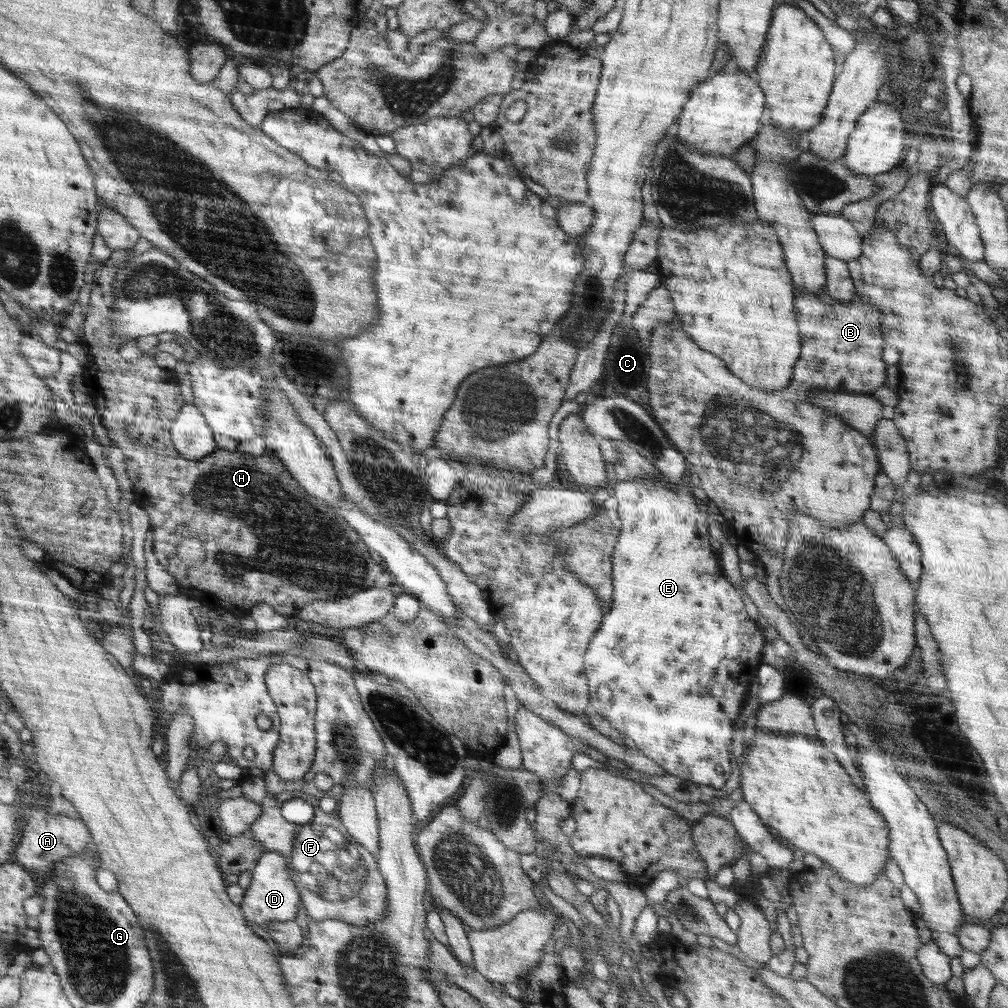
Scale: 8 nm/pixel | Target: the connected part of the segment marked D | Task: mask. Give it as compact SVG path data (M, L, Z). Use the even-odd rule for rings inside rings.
M266 851L258 859L253 868L252 880L248 890L245 891L245 899L242 901L242 912L245 912L246 920L252 920L260 927L272 921L292 920L298 912L301 896L294 886L294 875L288 874L285 856L279 852Z

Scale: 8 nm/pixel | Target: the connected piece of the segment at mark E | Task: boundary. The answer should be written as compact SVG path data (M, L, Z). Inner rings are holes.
M646 477L633 481L617 481L610 494L617 502L621 529L611 558L613 598L609 605L610 611L603 617L598 632L594 634L587 648L588 652L584 653L584 674L588 679L589 704L612 725L612 728L620 731L628 743L644 756L650 757L650 760L661 766L668 774L714 789L728 788L731 786L729 779L732 775L730 760L734 732L732 722L738 718L738 712L746 705L749 688L763 663L762 629L758 622L746 616L740 594L724 575L717 561L717 547L708 534L706 515L703 515L696 505L691 489L681 489L678 485L670 486L664 481Z

